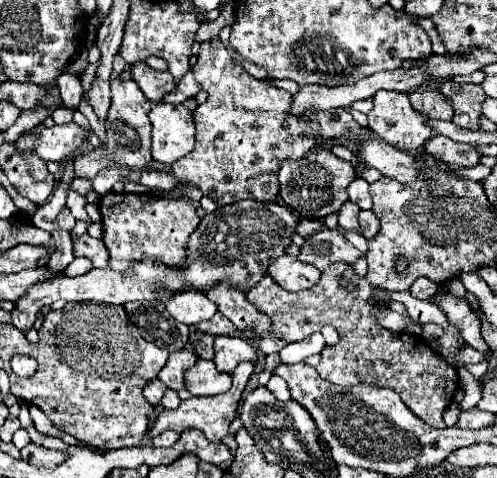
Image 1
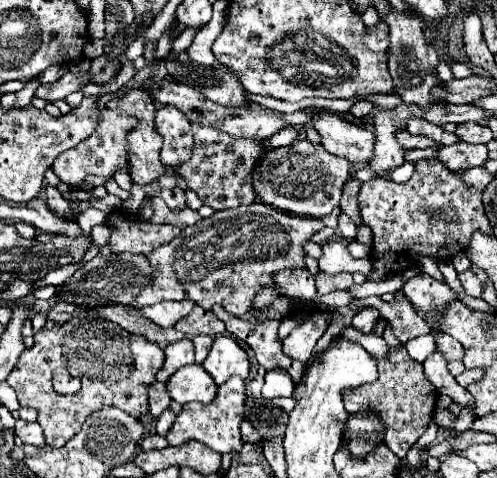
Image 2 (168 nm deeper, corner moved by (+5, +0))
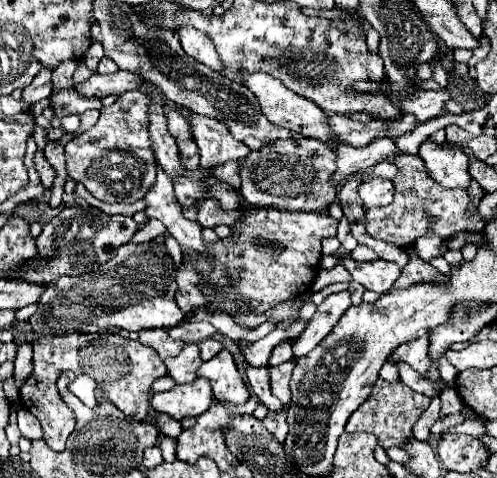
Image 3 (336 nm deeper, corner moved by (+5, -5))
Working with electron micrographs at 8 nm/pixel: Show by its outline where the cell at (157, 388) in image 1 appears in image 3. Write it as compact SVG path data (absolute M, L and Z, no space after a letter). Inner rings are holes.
M156 413L156 427L158 427L160 433L164 433L164 435L168 435L168 437L178 437L180 431L182 431L180 421L172 419L172 417L166 415L166 413Z

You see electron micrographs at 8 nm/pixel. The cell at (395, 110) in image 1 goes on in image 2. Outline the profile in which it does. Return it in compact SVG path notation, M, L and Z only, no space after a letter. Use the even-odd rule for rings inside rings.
M386 110L376 118L376 124L374 124L376 146L374 146L372 162L368 162L368 166L376 172L376 176L384 180L390 180L390 170L404 164L404 150L396 140L398 126L392 114L394 114L392 110Z

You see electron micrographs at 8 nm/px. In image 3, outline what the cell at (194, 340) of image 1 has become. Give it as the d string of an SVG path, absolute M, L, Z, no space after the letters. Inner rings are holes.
M208 339L208 341L202 341L198 347L200 347L200 359L208 361L222 349L222 343L218 339Z

